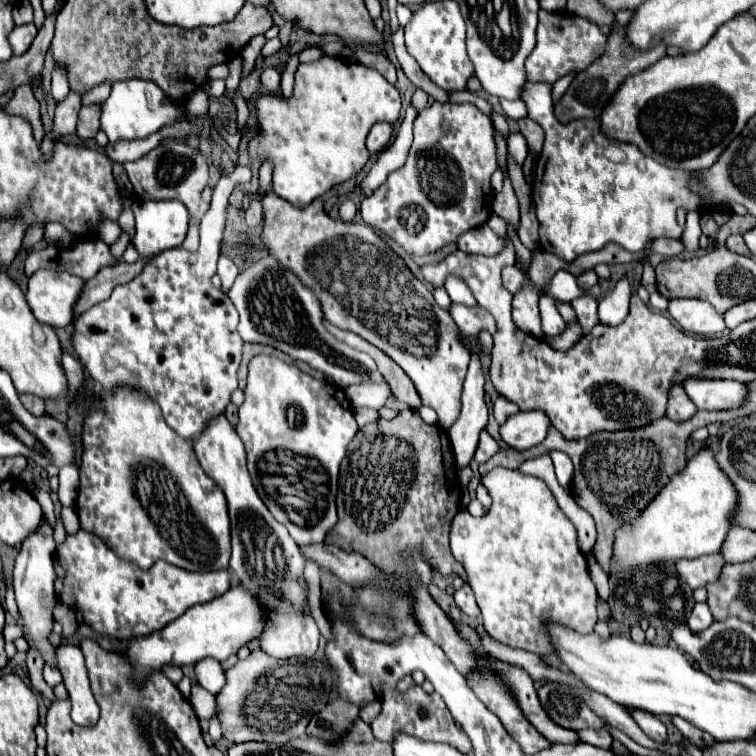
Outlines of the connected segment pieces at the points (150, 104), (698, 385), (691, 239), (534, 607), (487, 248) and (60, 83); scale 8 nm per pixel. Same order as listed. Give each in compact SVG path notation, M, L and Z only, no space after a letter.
M131 79L131 81L119 81L113 83L109 99L101 107L101 131L107 135L109 143L115 145L119 141L133 141L133 139L145 139L147 135L159 131L163 125L177 121L185 113L183 103L167 101L167 95L155 87L151 81Z
M687 377L683 379L681 385L687 397L697 405L697 409L709 409L709 411L721 411L731 407L737 409L747 397L747 389L739 381Z
M689 211L687 213L687 223L683 231L683 245L687 251L697 251L699 249L699 237L701 237L701 227L699 227L699 213Z
M493 469L481 477L481 483L493 497L491 511L479 519L471 517L467 511L457 513L451 523L449 539L453 557L467 571L469 585L481 609L485 631L509 647L531 651L535 655L551 653L551 643L547 641L547 633L543 633L545 621L565 623L579 633L591 633L597 623L597 591L589 577L587 561L579 553L575 527L567 521L567 517L563 517L563 511L559 509L547 483L543 479L507 469Z
M489 225L475 227L475 229L463 233L463 235L457 239L457 249L465 251L465 253L495 255L495 253L499 253L499 249L503 249L503 247L505 247L503 239L499 239L499 237L489 229Z
M57 67L53 71L53 89L51 89L51 95L59 103L59 101L63 101L67 97L67 93L69 93L69 85L67 85L65 71L61 67Z

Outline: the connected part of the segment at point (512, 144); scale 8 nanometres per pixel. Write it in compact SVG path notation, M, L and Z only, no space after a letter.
M520 132L509 136L509 153L517 163L523 163L527 157L527 141Z

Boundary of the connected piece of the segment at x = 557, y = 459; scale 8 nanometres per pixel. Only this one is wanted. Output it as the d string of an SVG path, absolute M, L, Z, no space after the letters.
M555 450L549 452L549 456L559 484L566 488L573 479L574 467L571 459L565 453Z

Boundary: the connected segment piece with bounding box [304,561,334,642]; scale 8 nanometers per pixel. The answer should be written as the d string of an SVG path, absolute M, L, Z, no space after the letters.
M306 561L304 577L309 585L309 604L311 614L319 627L321 636L328 642L334 637L331 633L331 625L328 623L322 609L320 588L321 570L315 563Z

